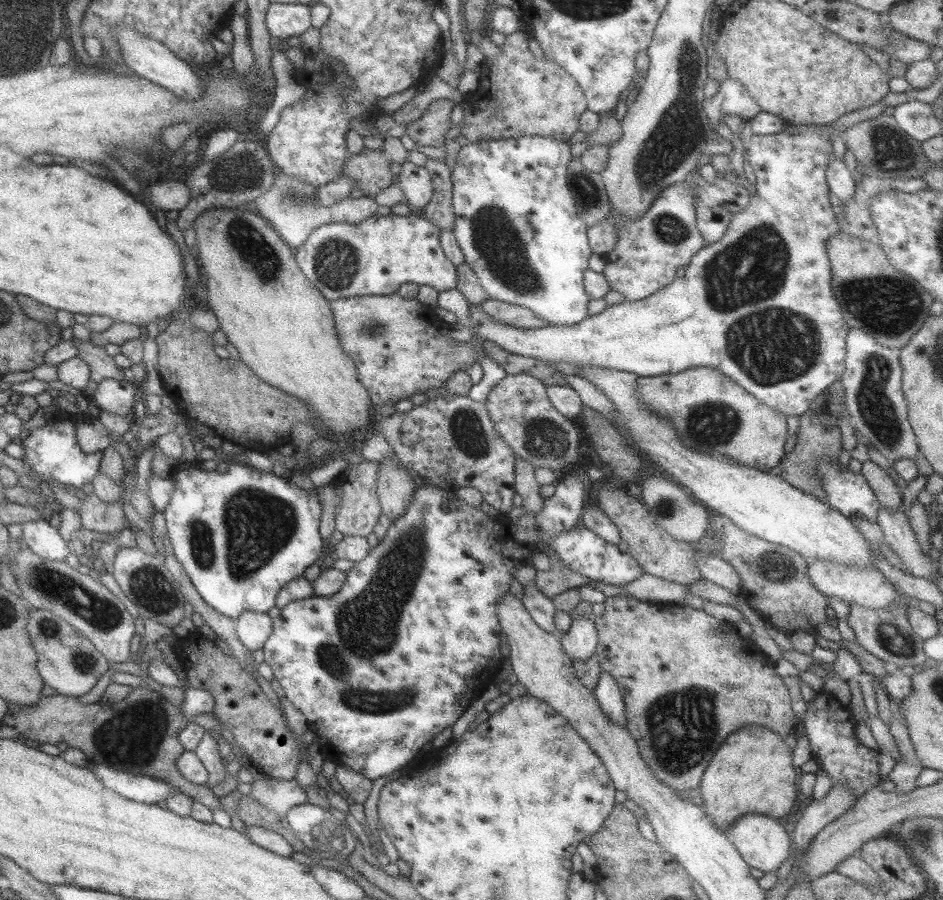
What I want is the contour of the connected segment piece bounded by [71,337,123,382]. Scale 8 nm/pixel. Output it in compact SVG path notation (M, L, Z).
M71 339L77 348L77 357L87 363L90 370L90 379L101 382L107 378L123 379L123 370L113 362L113 357L105 354L101 347L94 346L89 341Z

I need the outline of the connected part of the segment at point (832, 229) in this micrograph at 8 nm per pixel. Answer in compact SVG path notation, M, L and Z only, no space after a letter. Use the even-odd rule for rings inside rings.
M875 102L875 104L867 106L867 108L861 108L844 114L833 121L833 125L829 127L829 131L825 131L825 129L815 131L815 129L811 129L811 125L794 125L790 127L789 132L781 131L776 134L767 135L752 134L745 145L749 166L751 166L753 174L755 174L755 194L750 196L748 205L731 217L727 229L717 243L704 245L703 248L694 254L685 268L685 274L681 278L675 277L670 284L642 298L641 301L626 301L624 299L618 304L607 305L602 312L589 315L584 320L581 320L581 322L577 322L577 324L571 324L569 326L545 325L539 329L528 330L517 329L514 326L507 326L503 322L491 320L491 318L487 318L487 314L483 314L480 305L469 303L469 319L471 319L471 325L476 329L478 336L485 339L485 341L493 342L496 346L499 346L506 352L511 352L511 354L537 358L537 360L555 360L556 362L569 363L572 366L611 368L613 370L631 372L638 377L675 374L689 367L708 366L729 377L733 382L737 383L741 388L745 389L769 408L775 409L775 411L779 411L785 416L791 415L798 417L807 410L809 405L816 403L820 392L823 392L827 386L839 380L844 370L846 337L847 332L850 330L850 326L842 317L842 312L835 300L834 293L831 293L831 287L829 286L831 268L827 253L825 252L827 240L831 236L841 232L834 217L834 209L829 203L830 190L828 189L827 181L825 181L825 168L827 168L829 156L833 152L829 132L831 134L833 132L843 132L846 128L857 122L867 120L868 118L875 118L877 115L882 114L883 108L881 109L881 106L883 106L881 102Z

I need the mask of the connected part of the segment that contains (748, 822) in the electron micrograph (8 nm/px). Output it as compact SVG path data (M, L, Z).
M747 814L740 817L731 829L723 831L726 837L733 843L733 846L739 851L741 858L751 868L757 868L761 872L774 872L781 862L783 862L792 850L792 841L790 835L784 830L777 819L769 816Z

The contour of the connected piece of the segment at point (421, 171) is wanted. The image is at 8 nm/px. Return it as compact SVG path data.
M405 161L401 165L397 182L402 198L413 212L423 212L423 208L429 203L432 196L432 180L424 166Z

